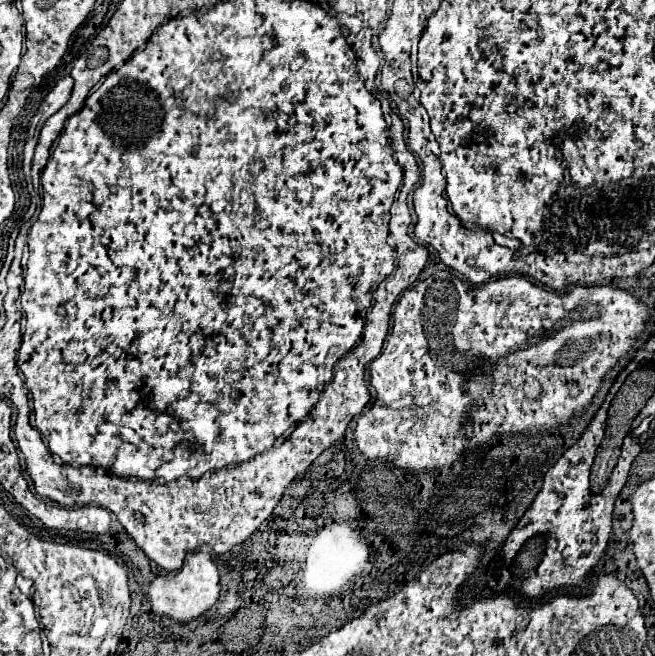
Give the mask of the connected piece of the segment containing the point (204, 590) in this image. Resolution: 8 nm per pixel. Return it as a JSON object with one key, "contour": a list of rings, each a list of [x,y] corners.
{"contour":[[[206,549],[190,553],[184,561],[184,567],[178,573],[158,575],[152,581],[150,591],[148,591],[152,611],[166,615],[182,625],[188,625],[194,619],[198,619],[200,615],[204,615],[218,601],[218,595],[220,595],[220,573],[218,573],[216,563],[212,561],[210,551],[206,551]]]}

